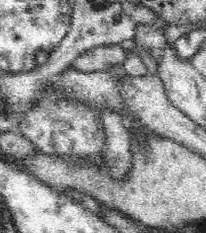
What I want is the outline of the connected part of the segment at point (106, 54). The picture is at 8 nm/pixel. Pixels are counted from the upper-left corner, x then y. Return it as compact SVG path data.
M119 45L97 46L82 54L71 67L83 72L109 71L113 66L121 66L128 51Z

